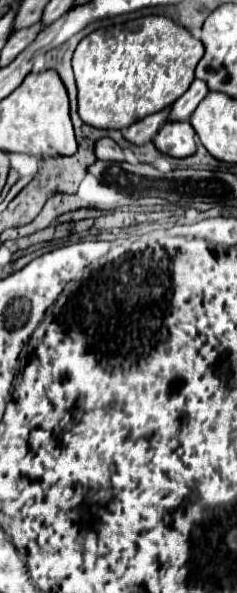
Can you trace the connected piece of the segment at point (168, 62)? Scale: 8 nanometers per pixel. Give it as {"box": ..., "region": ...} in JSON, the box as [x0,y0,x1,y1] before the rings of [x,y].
{"box":[72,16,204,130],"region":[[[142,16],[142,18],[136,18],[136,20],[128,20],[126,24],[122,26],[112,26],[112,28],[98,28],[94,32],[90,32],[84,40],[80,40],[80,44],[76,46],[74,50],[74,56],[72,56],[72,66],[74,66],[74,76],[76,76],[76,84],[78,84],[78,114],[82,120],[86,120],[86,124],[90,126],[96,126],[96,128],[104,128],[104,130],[122,130],[138,120],[142,120],[144,116],[148,114],[154,114],[154,112],[160,112],[162,108],[166,108],[168,104],[174,104],[186,90],[188,86],[192,84],[194,80],[194,68],[196,64],[200,62],[200,58],[204,56],[204,44],[194,38],[184,26],[176,24],[174,20],[166,18],[166,16]]]}

